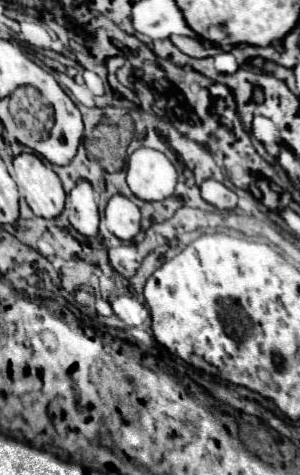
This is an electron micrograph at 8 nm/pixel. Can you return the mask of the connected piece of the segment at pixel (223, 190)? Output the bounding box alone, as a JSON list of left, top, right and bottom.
[201,179,237,209]

